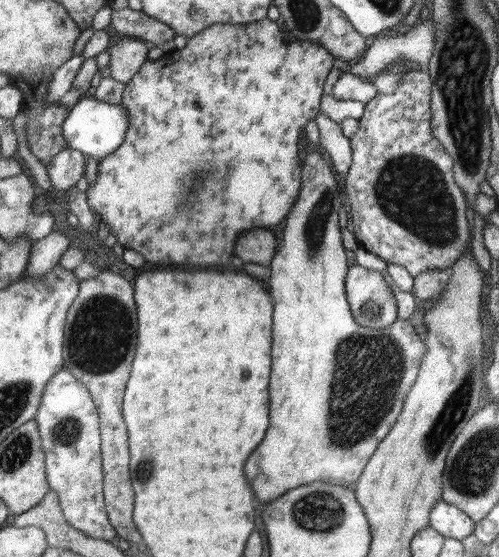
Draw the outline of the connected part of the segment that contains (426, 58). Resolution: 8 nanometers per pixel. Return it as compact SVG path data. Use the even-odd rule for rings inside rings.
M430 19L422 21L419 25L411 27L405 33L393 33L393 36L381 35L366 48L365 56L361 57L360 62L352 66L351 72L359 78L369 78L378 73L384 72L391 68L395 59L401 57L403 60L412 60L418 62L424 69L430 61L432 52L435 50L435 27L434 22Z

